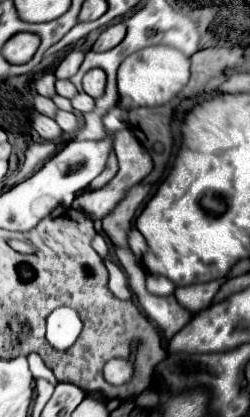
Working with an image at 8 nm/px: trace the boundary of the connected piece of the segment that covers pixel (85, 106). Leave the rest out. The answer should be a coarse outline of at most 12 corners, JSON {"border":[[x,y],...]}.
{"border":[[88,94],[72,98],[72,106],[80,112],[94,110],[94,98]]}

